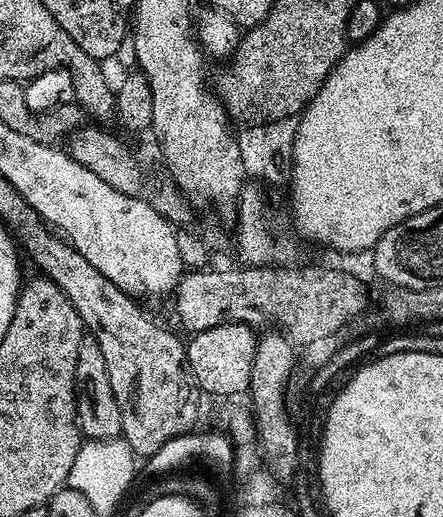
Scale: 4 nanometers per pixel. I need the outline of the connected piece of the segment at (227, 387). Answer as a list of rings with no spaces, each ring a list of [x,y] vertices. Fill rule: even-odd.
[[[224,322],[215,328],[192,335],[188,339],[185,351],[189,361],[189,370],[198,391],[205,394],[241,394],[249,388],[251,364],[255,360],[255,348],[259,338],[254,327],[244,322]]]

